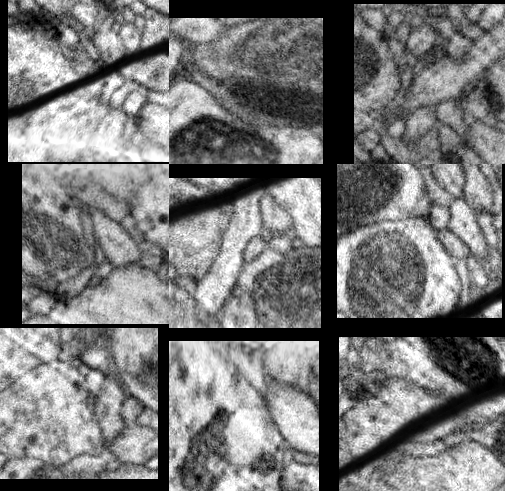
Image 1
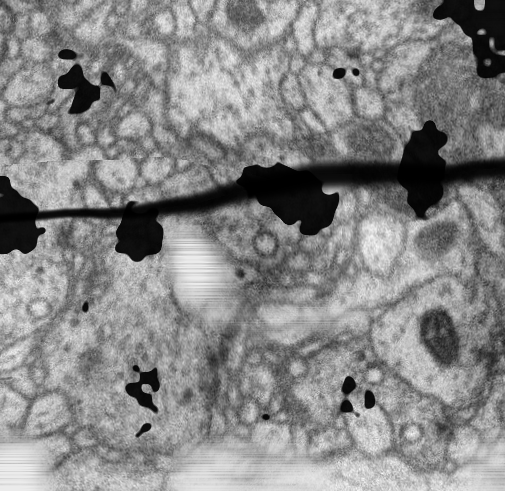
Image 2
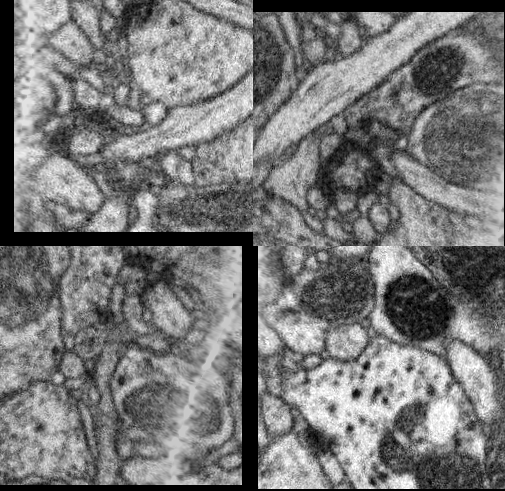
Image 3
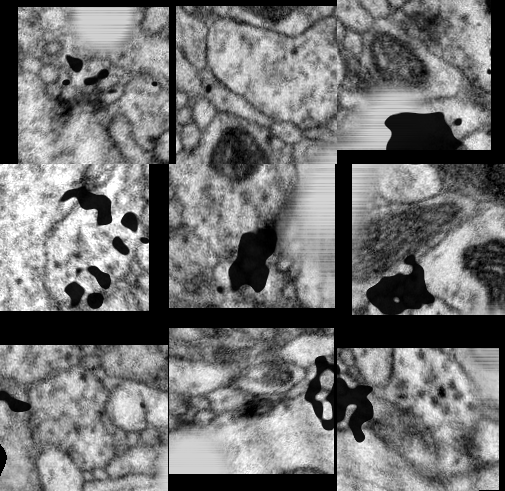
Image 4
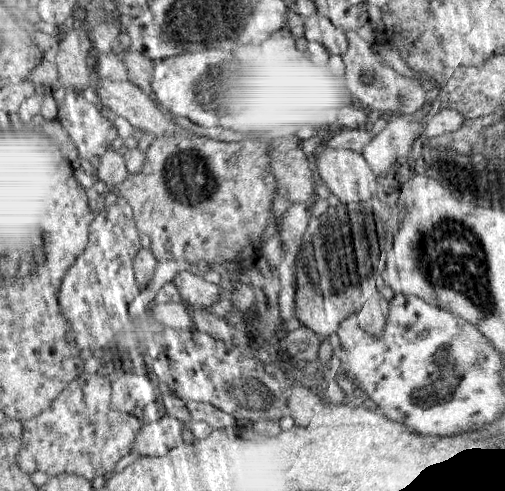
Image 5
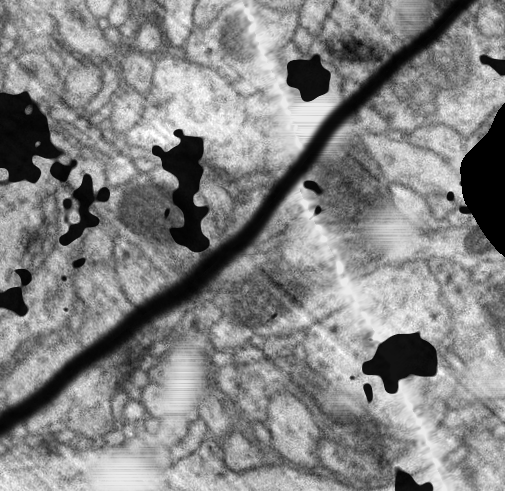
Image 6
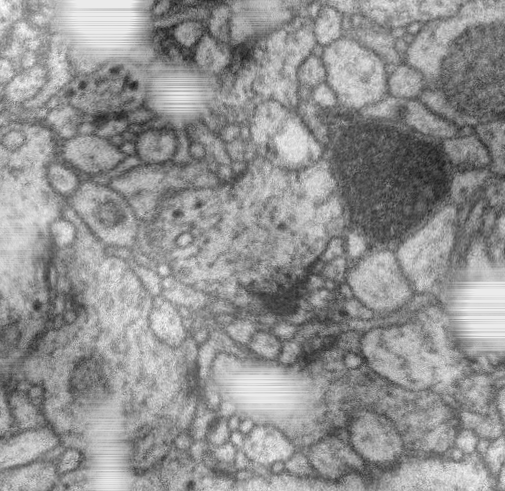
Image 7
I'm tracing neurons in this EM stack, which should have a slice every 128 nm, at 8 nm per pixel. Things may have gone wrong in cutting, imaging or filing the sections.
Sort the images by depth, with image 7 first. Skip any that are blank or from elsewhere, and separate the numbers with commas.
7, 2, 6, 4, 5, 1, 3

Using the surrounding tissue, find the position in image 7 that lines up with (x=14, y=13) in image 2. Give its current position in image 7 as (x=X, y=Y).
(x=27, y=12)

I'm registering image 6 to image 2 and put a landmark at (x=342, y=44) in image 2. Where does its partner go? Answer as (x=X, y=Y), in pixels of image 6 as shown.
(x=352, y=39)

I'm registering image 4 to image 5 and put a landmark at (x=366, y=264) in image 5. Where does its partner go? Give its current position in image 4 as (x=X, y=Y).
(x=404, y=250)

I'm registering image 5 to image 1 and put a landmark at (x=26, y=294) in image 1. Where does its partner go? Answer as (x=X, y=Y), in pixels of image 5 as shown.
(x=202, y=427)

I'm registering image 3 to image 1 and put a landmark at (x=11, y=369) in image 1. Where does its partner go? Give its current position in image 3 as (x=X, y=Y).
(x=7, y=386)

